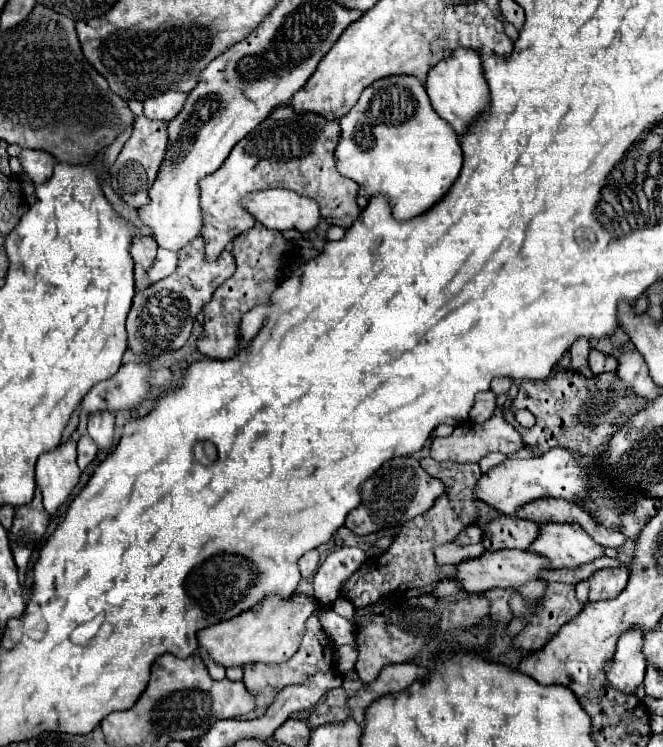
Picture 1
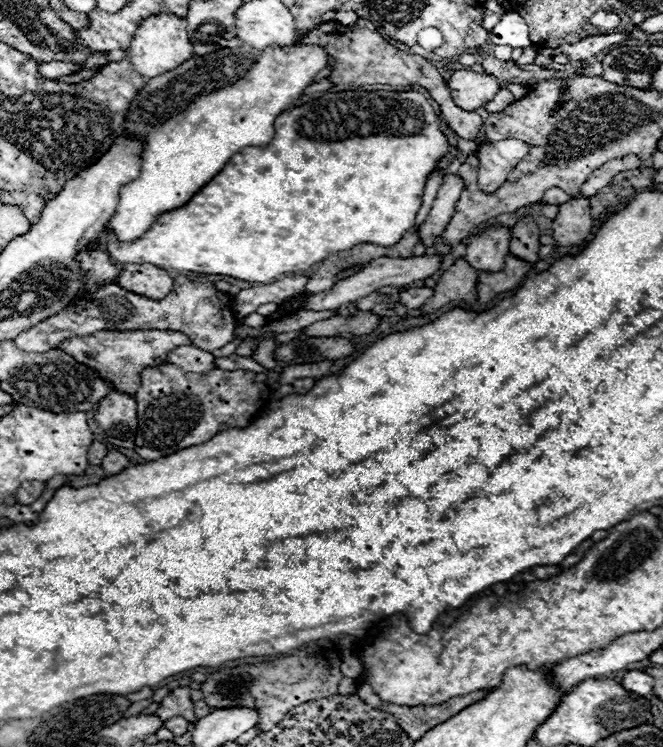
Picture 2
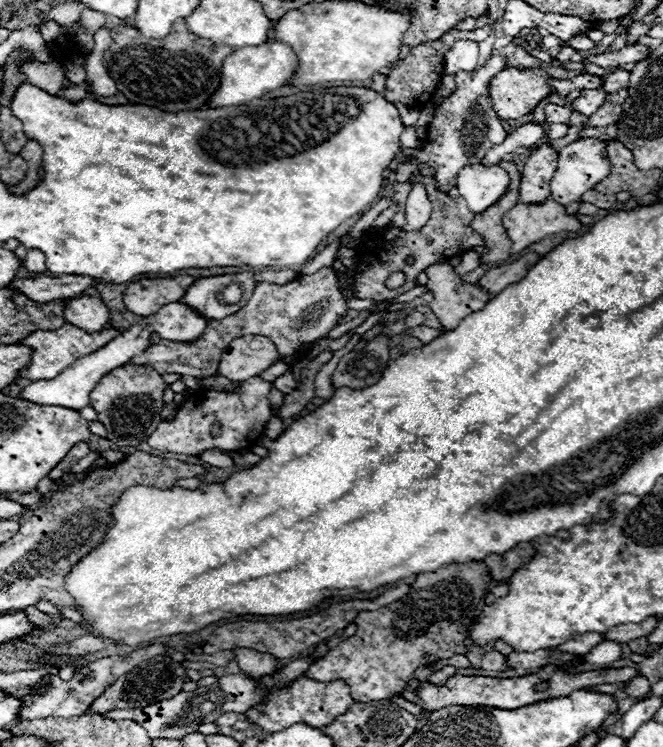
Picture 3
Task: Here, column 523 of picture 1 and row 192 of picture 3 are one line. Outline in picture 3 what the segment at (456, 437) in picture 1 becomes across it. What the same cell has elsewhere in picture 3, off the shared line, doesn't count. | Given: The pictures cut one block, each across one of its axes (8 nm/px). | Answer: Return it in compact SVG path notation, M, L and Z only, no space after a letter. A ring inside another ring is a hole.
M492 56L486 62L486 66L476 72L456 72L454 74L458 90L436 108L436 112L428 124L428 140L426 140L424 150L412 154L414 162L398 164L396 178L400 182L404 182L404 180L408 180L408 176L416 174L418 164L424 164L424 160L426 160L426 162L434 162L436 166L440 166L440 190L444 194L448 194L456 186L458 172L464 166L478 164L492 146L504 142L506 132L500 124L498 114L492 108L490 96L488 96L488 84L490 84L492 76L504 68L506 68L506 60L502 56Z

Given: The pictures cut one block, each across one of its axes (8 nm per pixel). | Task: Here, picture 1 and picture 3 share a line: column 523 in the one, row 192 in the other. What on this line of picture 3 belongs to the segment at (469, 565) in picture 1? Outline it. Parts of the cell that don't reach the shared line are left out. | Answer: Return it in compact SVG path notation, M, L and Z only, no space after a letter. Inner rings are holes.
M580 138L560 150L558 168L550 182L550 196L562 206L568 206L570 202L580 202L584 192L592 190L600 180L604 180L610 174L610 168L612 168L612 164L608 162L604 140Z

